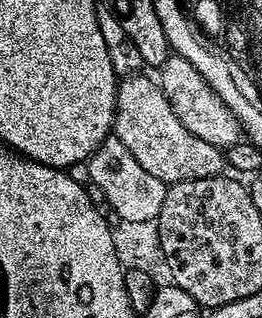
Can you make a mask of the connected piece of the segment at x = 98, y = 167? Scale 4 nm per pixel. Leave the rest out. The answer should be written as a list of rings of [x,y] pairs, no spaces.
[[[110,134],[107,140],[91,154],[85,164],[87,175],[91,178],[90,186],[103,194],[105,202],[111,206],[110,214],[124,219],[127,223],[142,225],[145,222],[158,220],[161,205],[165,201],[168,184],[161,182],[153,173],[148,173],[140,163],[133,158],[133,153],[121,145],[121,141]]]

